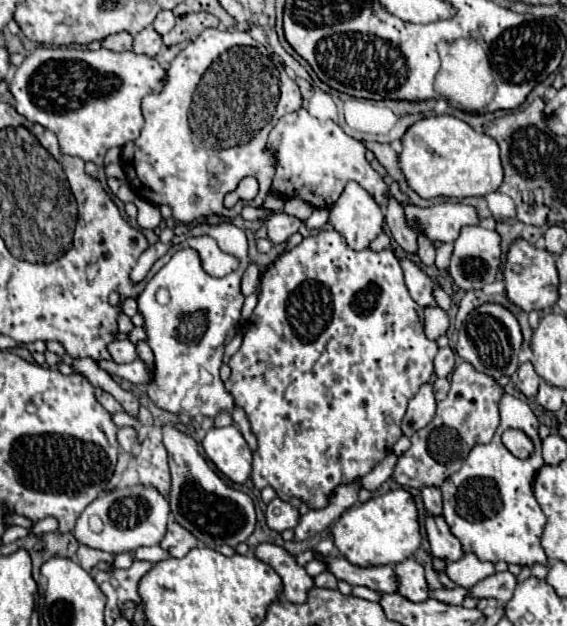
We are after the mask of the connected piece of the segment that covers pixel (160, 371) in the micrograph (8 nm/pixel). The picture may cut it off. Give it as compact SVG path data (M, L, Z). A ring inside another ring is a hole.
M199 224L187 236L197 236L197 234L201 234L201 236L207 234L211 238L215 238L217 246L223 252L227 252L239 260L239 268L223 278L211 278L201 268L199 254L193 248L183 248L169 260L169 264L165 264L147 282L143 294L137 298L137 304L139 304L139 314L143 314L143 318L145 318L147 342L155 354L155 378L153 378L153 384L149 384L149 388L147 388L149 398L159 408L179 414L181 402L183 402L187 390L191 390L197 384L199 370L205 368L213 376L213 382L209 384L209 394L199 394L199 406L193 408L191 416L203 414L203 416L215 418L221 410L231 412L231 408L233 408L233 398L227 392L227 388L219 376L219 368L221 368L221 358L223 358L223 346L235 336L241 317L241 308L245 302L245 296L239 290L239 282L241 282L243 270L249 264L247 236L245 236L245 230L237 228L235 224L219 224L219 226ZM191 330L203 330L203 332L201 334L197 332L191 338Z

